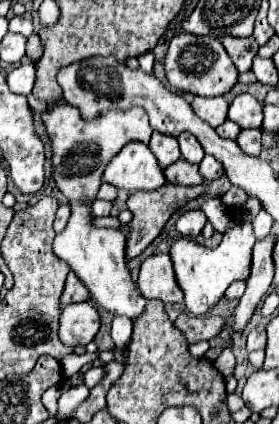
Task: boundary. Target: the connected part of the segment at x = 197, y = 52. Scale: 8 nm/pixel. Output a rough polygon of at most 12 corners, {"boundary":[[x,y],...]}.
{"boundary":[[180,32],[164,68],[174,88],[224,96],[238,78],[216,36]]}

